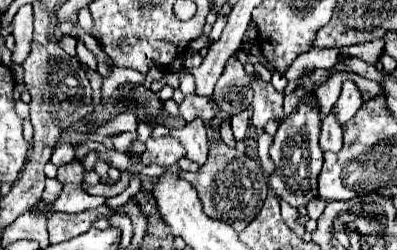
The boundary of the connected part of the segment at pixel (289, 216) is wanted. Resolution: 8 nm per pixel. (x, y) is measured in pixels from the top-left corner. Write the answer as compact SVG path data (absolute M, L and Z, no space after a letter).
M281 200L281 216L283 216L283 220L285 220L285 224L295 232L295 230L299 230L299 228L305 228L305 226L301 226L301 224L297 224L297 208L293 208L293 206L289 206L285 200Z

